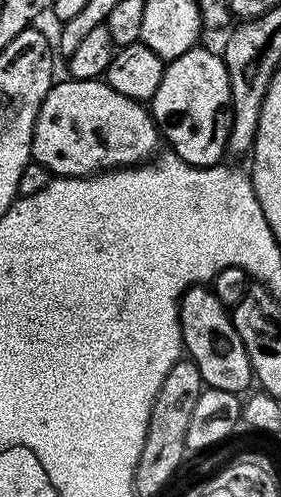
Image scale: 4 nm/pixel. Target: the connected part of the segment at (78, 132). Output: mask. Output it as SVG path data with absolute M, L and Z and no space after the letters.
M70 77L64 80L52 86L37 113L31 138L31 154L36 164L48 167L59 177L86 177L142 165L160 150L161 132L144 104L121 97L106 81Z

